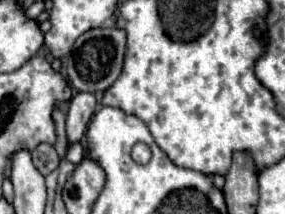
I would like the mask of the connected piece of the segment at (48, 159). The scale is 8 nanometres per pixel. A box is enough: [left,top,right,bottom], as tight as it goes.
[31,144,59,176]

